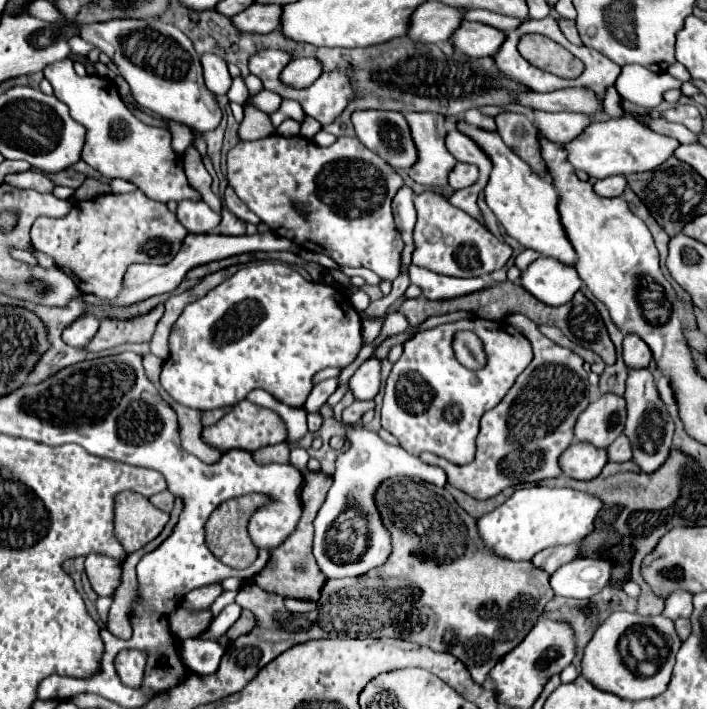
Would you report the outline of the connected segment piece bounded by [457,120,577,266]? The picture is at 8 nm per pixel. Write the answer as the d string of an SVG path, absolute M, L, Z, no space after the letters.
M459 120L457 128L461 128L465 134L477 140L477 144L489 154L489 158L493 158L493 170L485 186L485 200L487 206L497 216L499 224L507 230L507 234L521 242L525 248L539 252L541 256L549 256L567 266L575 266L577 256L563 230L557 212L557 190L553 190L553 184L537 176L513 150L509 150L497 132L485 132L467 126L463 120Z

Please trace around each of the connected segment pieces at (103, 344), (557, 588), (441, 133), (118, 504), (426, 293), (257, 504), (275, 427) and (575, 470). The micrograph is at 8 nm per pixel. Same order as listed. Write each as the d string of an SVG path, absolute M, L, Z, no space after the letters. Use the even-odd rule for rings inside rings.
M149 314L135 318L131 322L103 320L99 326L99 332L95 334L93 342L89 342L87 350L99 352L127 342L149 342L149 338L153 336L153 328L155 326L149 324Z
M575 558L551 574L555 596L591 598L603 590L611 576L611 562L605 558Z
M409 112L407 122L419 152L419 162L409 170L409 176L427 188L447 186L447 174L453 170L457 160L445 146L445 116L435 112Z
M121 492L115 498L115 538L123 544L127 554L137 552L141 546L151 542L163 530L167 520L169 520L169 514L155 508L149 500L145 500L137 492Z
M413 264L407 266L407 274L411 284L419 286L421 296L427 300L451 300L491 288L491 282L487 278L447 278Z
M245 494L245 496L239 496L235 500L227 500L223 502L219 508L216 508L207 524L205 525L206 542L209 549L217 556L221 562L231 566L232 568L240 569L241 559L246 561L248 559L248 553L252 549L257 549L249 538L249 532L247 532L247 524L249 524L249 518L253 514L253 510L259 510L261 506L265 506L269 502L269 498L265 494ZM240 544L243 548L240 553Z
M241 400L239 404L235 404L217 424L213 426L205 426L201 430L201 440L213 448L221 448L221 450L231 450L231 448L245 448L249 452L253 450L259 450L263 446L271 446L271 444L279 444L287 438L287 432L285 432L285 424L283 420L267 410L267 408L261 408L249 400Z
M571 444L559 456L559 468L563 476L573 480L593 480L599 476L601 468L607 464L607 454L603 448L595 448L589 444Z

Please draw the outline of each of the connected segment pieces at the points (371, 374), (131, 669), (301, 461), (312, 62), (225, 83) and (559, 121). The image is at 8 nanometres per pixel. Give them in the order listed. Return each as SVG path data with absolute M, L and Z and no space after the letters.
M367 360L351 378L349 378L349 392L355 400L373 400L379 392L379 360Z
M123 650L117 656L117 672L127 686L139 686L145 668L145 654L139 650Z
M293 448L291 450L291 464L295 466L295 468L305 468L307 466L307 460L309 460L309 454L307 454L307 450L303 450L303 448Z
M299 58L291 60L283 72L281 72L281 82L291 88L307 88L311 86L319 76L321 76L321 66L317 66L315 58Z
M207 54L207 56L201 58L201 64L203 64L203 74L205 74L207 88L215 96L227 94L227 90L231 88L231 76L229 76L225 60L215 56L215 54Z
M535 112L535 128L541 136L545 136L551 142L569 142L573 136L581 134L581 128L589 124L589 118L585 114L573 114L573 112Z

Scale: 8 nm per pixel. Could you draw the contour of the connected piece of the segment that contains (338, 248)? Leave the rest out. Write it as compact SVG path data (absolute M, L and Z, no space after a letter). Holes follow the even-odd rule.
M271 134L253 142L239 142L227 154L227 178L237 196L253 210L277 236L293 238L299 248L321 252L341 266L363 266L383 280L395 280L401 270L405 242L393 224L391 200L405 184L403 178L383 158L367 150L353 136L339 136L335 144L321 148L303 136ZM305 204L305 212L295 212Z

